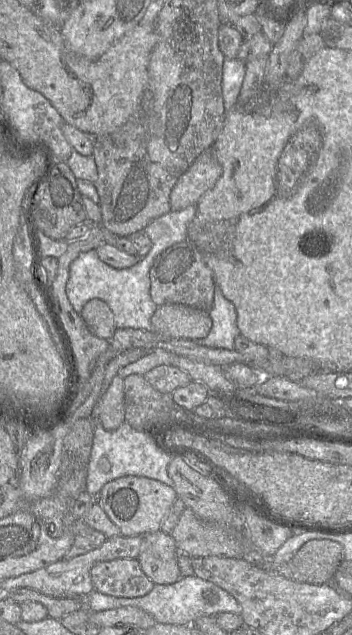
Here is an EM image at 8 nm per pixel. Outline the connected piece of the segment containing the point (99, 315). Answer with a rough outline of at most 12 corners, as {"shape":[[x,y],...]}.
{"shape":[[91,299],[80,314],[98,338],[111,340],[115,331],[112,310]]}

